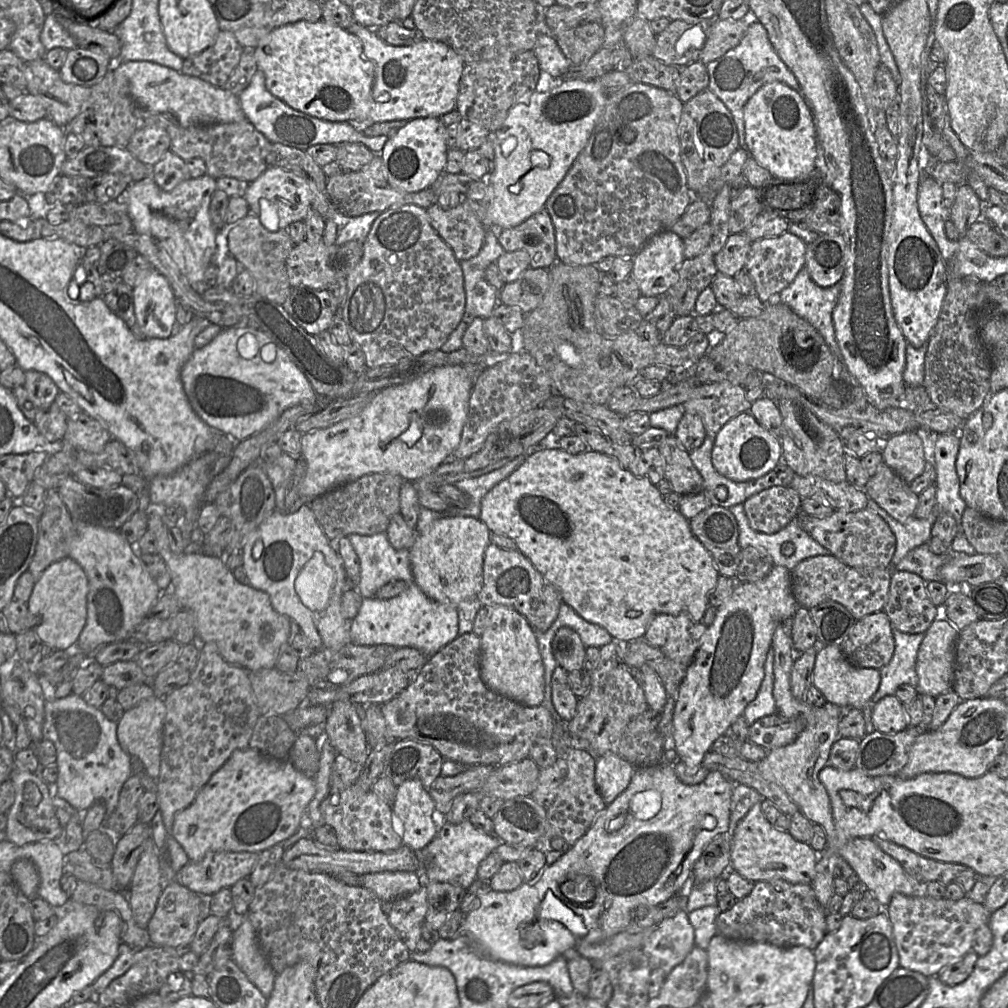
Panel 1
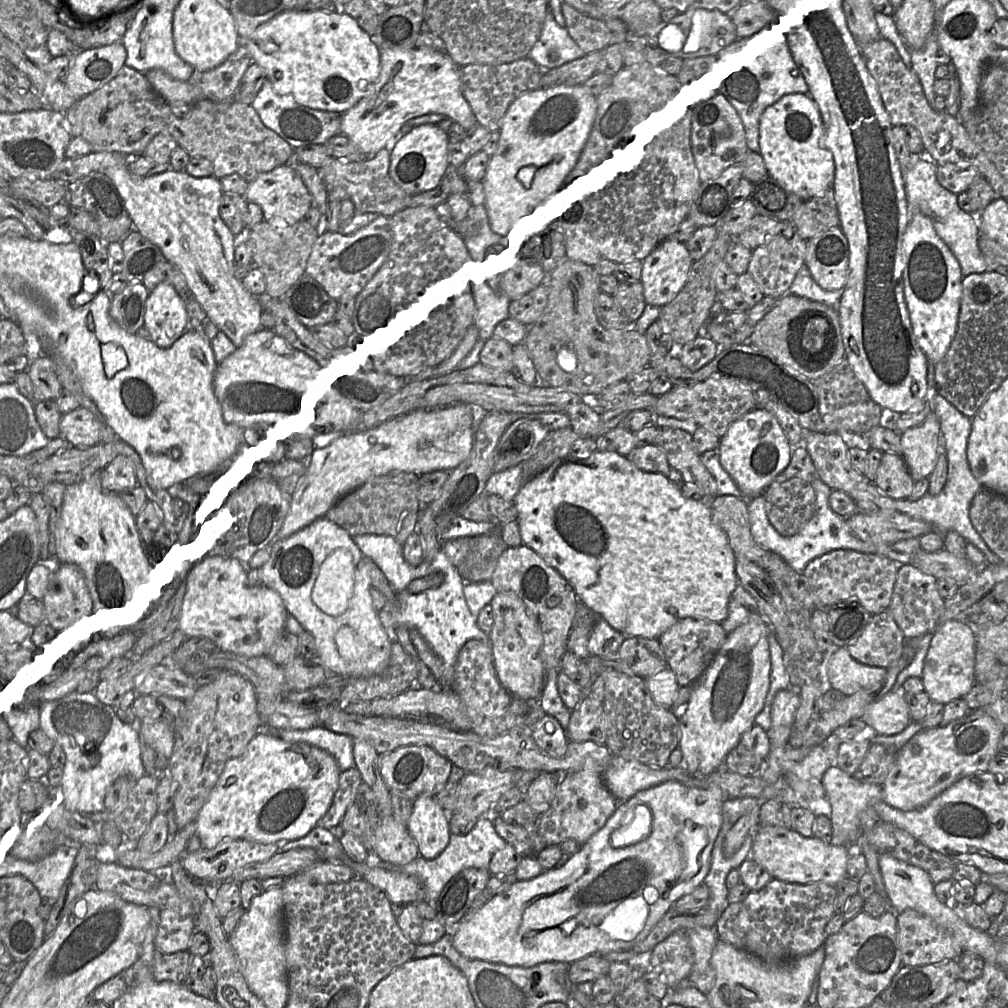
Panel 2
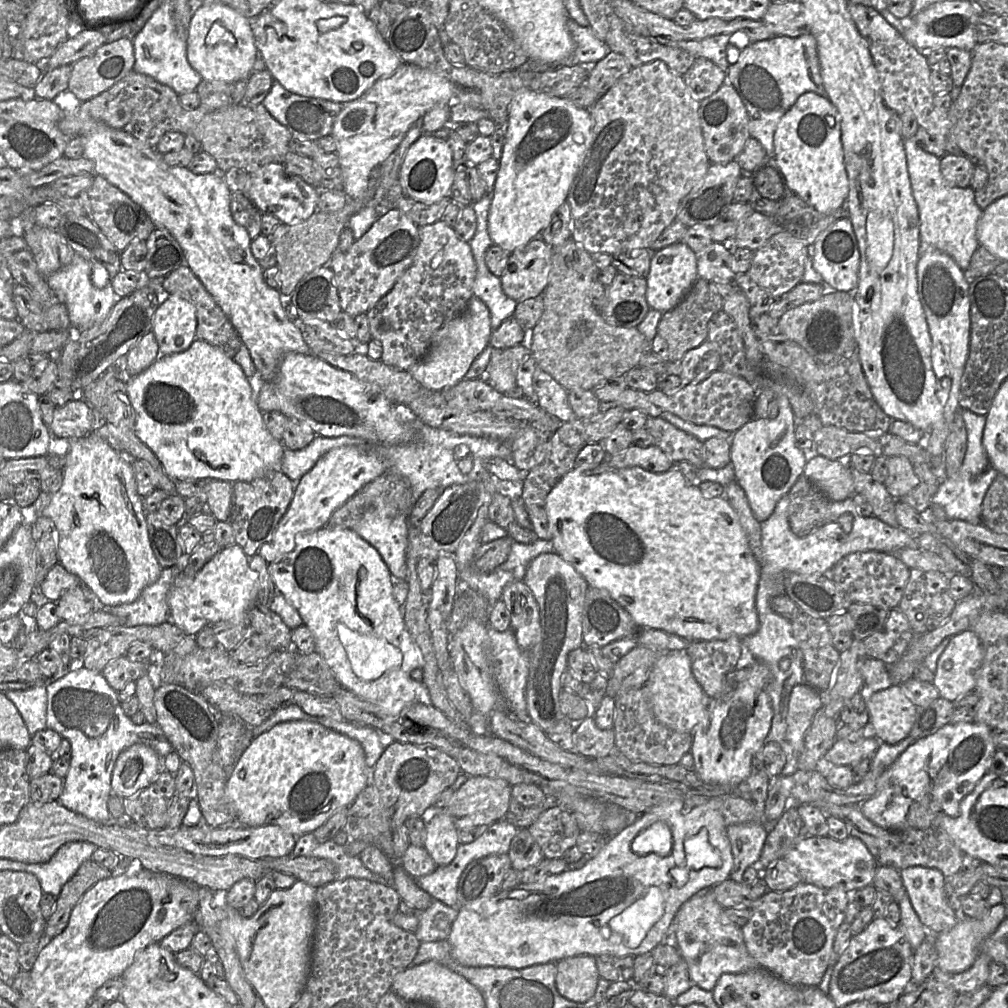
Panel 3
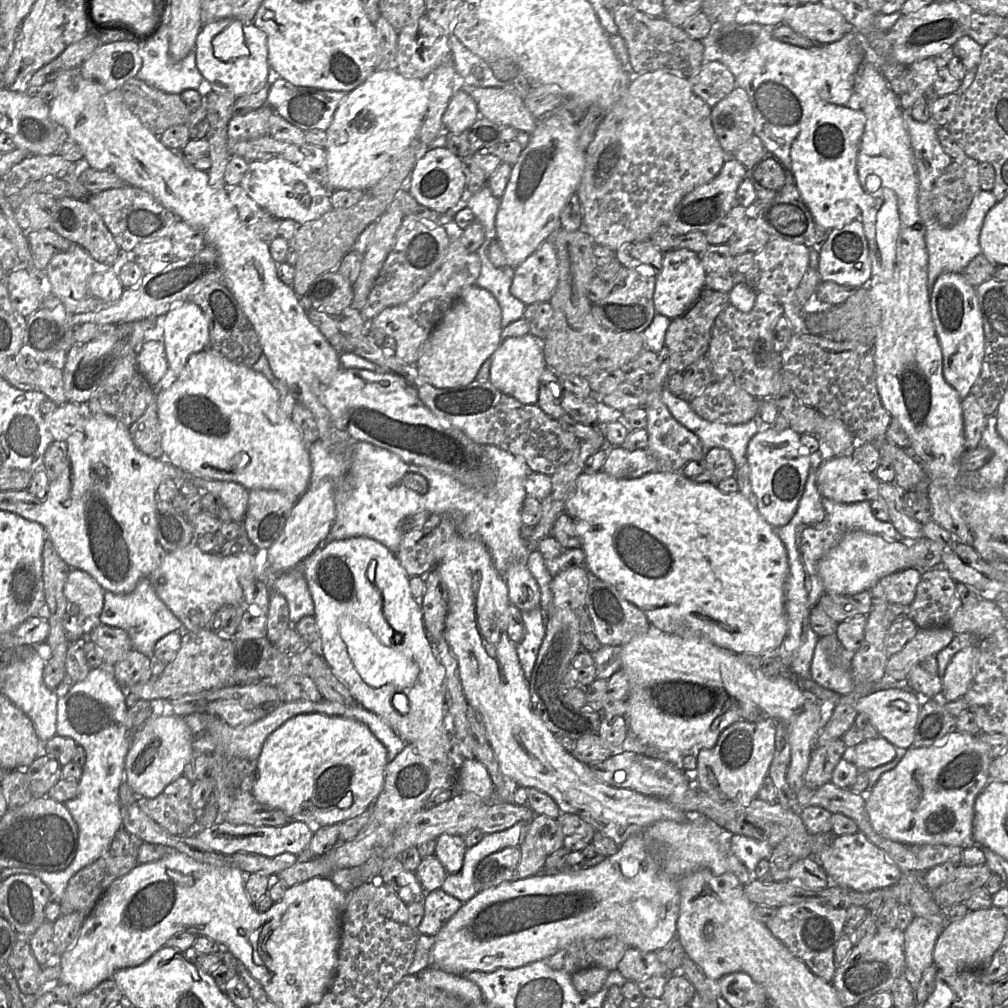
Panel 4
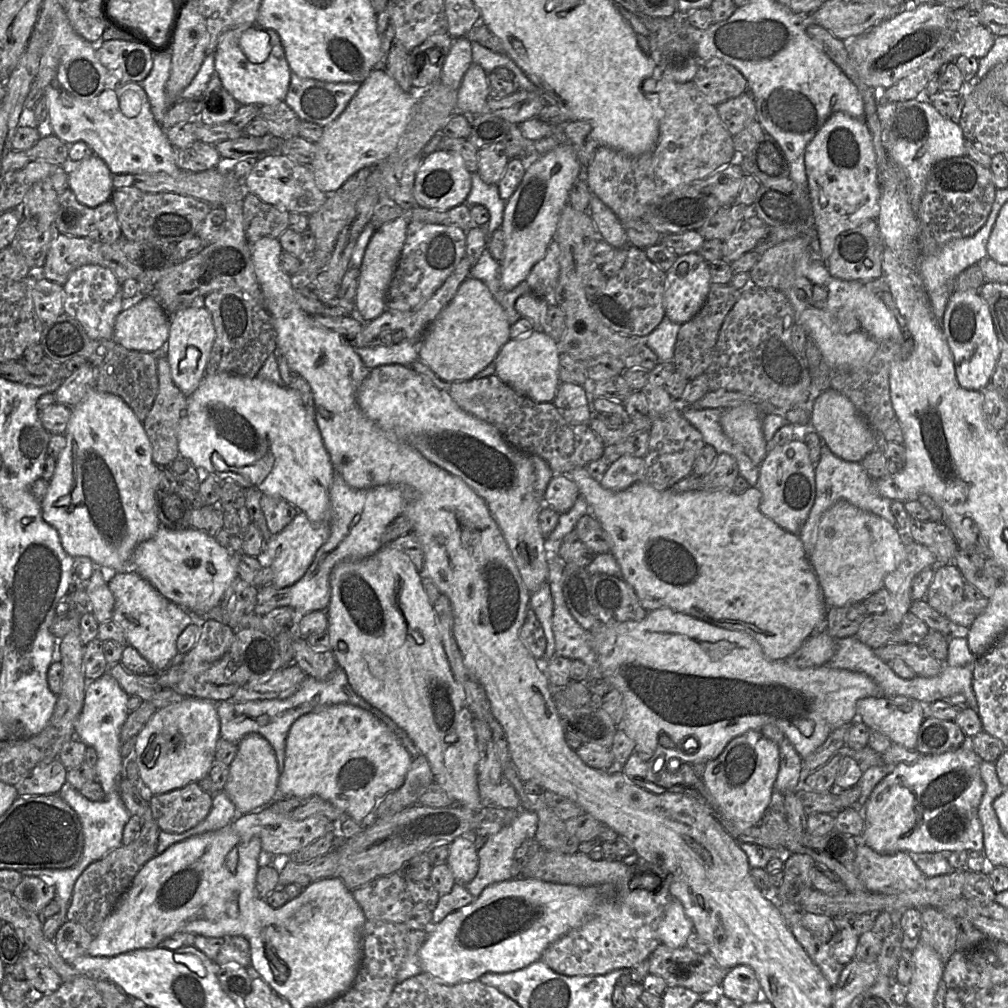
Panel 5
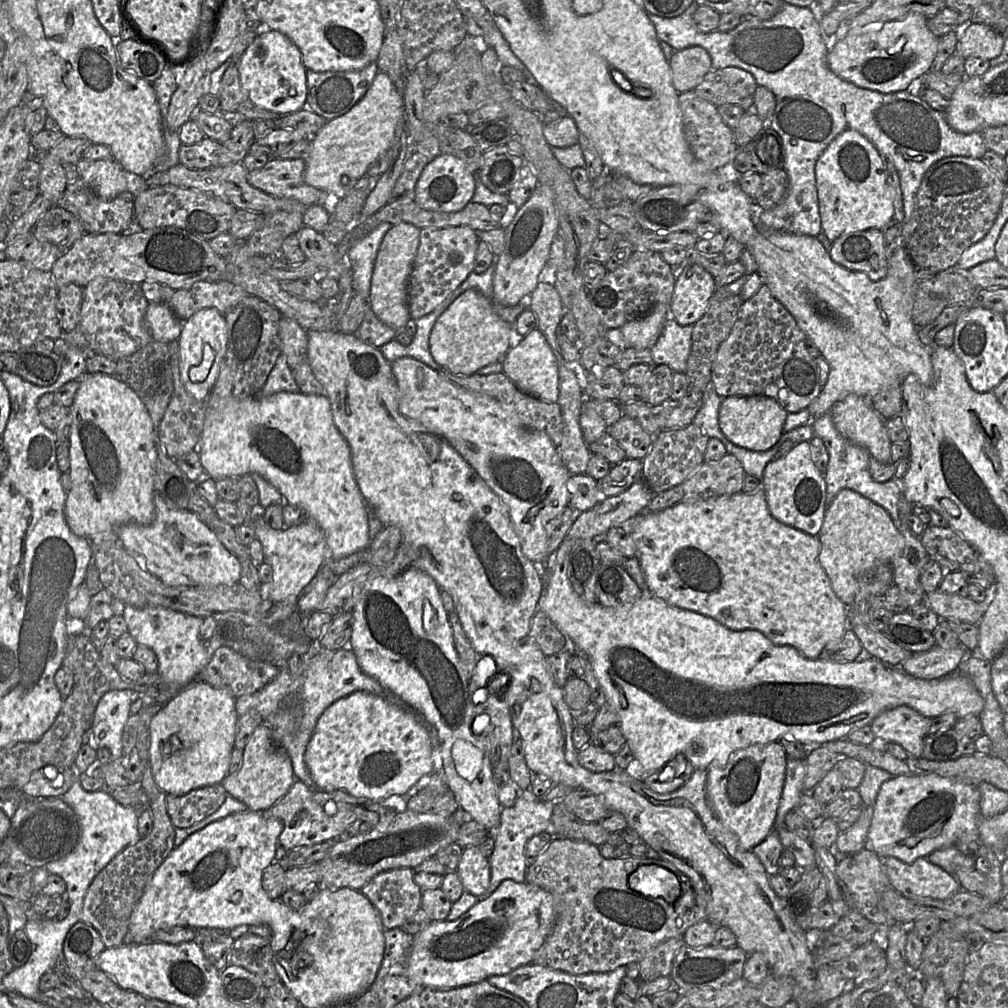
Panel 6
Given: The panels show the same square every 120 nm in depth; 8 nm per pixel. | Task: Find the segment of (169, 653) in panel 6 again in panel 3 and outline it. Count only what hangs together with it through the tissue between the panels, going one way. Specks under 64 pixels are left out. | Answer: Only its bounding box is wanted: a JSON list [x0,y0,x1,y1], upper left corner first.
[105,554,188,626]

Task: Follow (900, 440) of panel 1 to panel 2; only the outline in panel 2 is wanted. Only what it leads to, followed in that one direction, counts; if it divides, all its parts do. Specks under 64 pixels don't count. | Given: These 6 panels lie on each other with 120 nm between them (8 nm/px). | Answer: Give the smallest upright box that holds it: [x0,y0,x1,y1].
[901,411,944,482]

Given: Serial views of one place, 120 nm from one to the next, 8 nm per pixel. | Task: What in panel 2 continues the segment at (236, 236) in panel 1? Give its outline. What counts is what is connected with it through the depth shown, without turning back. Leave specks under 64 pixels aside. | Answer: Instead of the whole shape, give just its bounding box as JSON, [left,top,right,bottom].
[246,220,318,297]

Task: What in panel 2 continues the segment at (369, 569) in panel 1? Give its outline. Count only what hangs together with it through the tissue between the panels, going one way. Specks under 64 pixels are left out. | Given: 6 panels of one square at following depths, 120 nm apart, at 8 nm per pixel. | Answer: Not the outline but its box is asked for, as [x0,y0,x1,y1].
[352,534,437,593]

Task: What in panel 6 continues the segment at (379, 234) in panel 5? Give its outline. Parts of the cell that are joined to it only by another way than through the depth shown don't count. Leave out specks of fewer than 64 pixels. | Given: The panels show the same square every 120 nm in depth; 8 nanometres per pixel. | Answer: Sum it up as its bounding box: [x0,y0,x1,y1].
[369,223,420,332]

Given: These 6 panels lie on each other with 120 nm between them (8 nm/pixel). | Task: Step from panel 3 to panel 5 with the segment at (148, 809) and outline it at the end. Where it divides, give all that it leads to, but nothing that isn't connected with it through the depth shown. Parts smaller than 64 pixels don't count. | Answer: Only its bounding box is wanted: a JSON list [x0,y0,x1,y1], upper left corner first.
[148,782,213,833]

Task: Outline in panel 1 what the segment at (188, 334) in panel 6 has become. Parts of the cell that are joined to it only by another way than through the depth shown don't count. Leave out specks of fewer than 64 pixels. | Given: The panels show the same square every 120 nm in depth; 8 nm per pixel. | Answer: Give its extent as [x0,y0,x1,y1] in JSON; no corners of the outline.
[133,270,177,338]

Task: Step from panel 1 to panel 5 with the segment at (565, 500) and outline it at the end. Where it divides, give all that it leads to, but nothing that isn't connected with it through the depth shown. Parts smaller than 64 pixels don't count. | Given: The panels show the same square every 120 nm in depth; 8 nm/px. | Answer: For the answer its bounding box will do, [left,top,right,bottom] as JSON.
[569,467,828,660]

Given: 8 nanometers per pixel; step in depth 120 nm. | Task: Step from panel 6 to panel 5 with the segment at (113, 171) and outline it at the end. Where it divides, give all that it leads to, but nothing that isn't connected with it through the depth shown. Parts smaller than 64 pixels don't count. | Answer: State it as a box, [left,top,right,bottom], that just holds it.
[69,155,113,207]

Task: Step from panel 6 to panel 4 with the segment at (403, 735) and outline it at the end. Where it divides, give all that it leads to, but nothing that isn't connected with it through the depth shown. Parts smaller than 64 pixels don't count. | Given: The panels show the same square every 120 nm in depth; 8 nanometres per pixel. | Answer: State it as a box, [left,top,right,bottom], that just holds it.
[251,713,388,832]

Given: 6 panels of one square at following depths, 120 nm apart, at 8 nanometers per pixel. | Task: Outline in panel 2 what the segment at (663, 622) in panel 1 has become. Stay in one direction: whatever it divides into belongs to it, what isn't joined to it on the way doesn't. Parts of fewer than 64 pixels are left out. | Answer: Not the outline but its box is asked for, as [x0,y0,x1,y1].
[658,618,727,688]

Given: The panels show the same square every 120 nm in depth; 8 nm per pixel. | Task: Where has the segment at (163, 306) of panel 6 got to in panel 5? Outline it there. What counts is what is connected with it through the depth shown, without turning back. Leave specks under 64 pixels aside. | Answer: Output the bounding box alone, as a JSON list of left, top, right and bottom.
[112,295,170,353]

